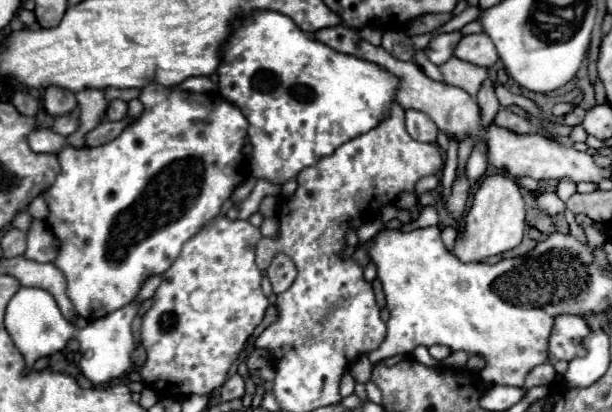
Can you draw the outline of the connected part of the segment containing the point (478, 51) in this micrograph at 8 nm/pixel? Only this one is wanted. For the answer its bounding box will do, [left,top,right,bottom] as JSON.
[455,32,499,68]

